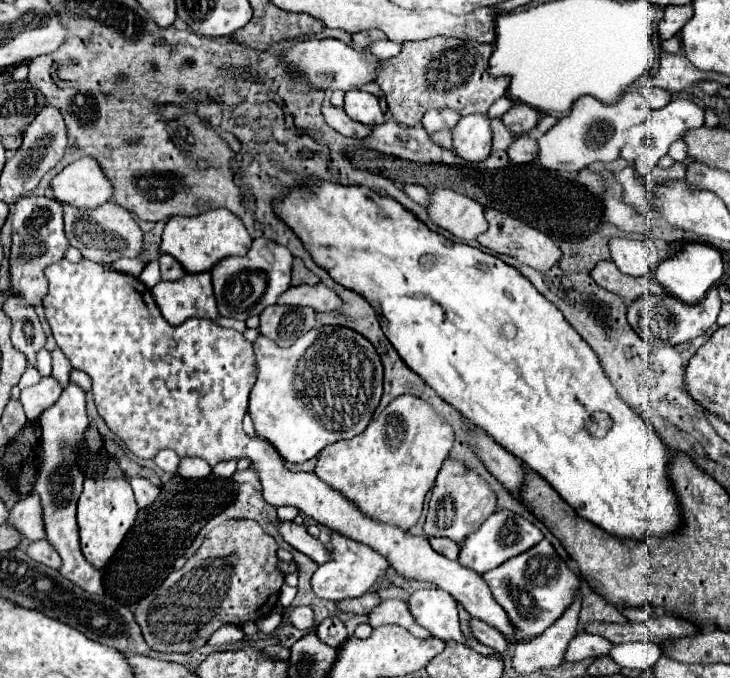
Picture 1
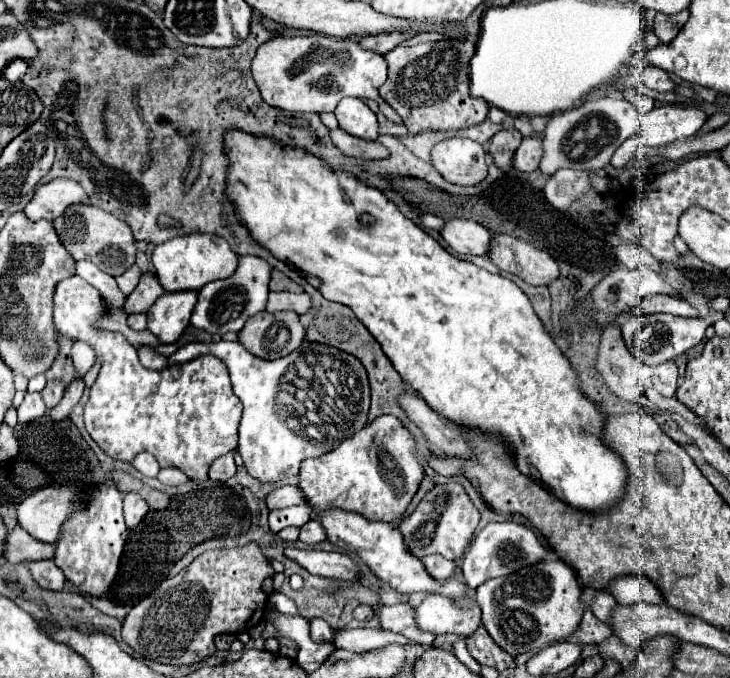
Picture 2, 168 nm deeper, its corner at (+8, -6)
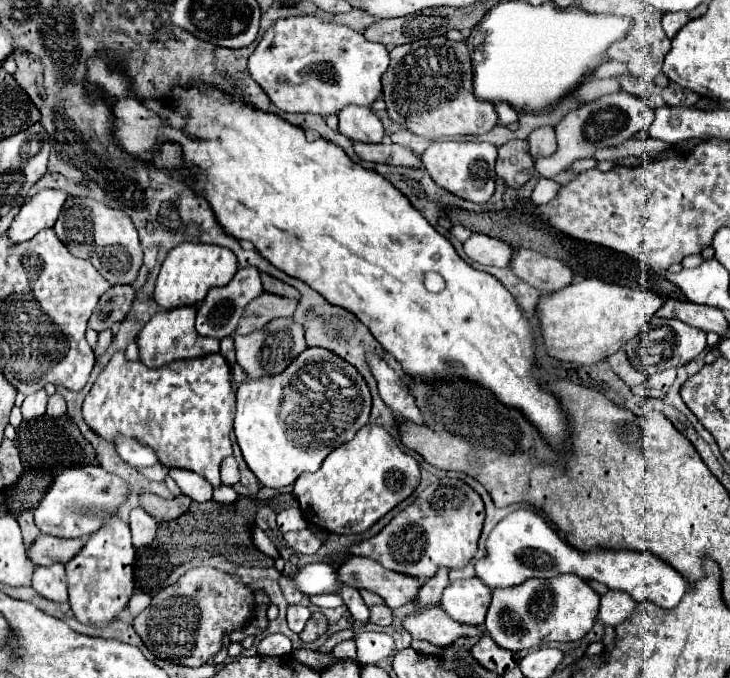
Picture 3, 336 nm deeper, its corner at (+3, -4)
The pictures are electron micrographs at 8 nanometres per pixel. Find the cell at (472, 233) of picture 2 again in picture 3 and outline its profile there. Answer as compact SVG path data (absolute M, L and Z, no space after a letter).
M473 233L465 243L463 249L469 259L481 263L481 265L493 265L493 267L507 267L513 259L513 249L489 235Z

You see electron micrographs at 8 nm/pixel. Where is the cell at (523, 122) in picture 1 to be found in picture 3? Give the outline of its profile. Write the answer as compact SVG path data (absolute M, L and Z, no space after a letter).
M513 139L499 147L499 157L495 165L495 173L499 179L503 179L509 187L519 189L523 183L527 183L535 175L535 161L529 155L529 143L521 139Z

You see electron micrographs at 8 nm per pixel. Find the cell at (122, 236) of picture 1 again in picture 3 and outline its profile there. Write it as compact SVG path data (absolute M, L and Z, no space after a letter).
M69 197L53 225L53 231L75 257L91 261L109 283L131 285L137 279L137 271L143 263L143 247L139 243L137 229L125 211L109 209L105 203L89 197Z

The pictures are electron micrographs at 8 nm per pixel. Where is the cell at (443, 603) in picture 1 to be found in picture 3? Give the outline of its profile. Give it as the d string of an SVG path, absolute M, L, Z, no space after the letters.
M477 577L467 581L453 581L445 589L441 599L441 607L455 621L467 625L483 625L489 603L491 603L491 589Z

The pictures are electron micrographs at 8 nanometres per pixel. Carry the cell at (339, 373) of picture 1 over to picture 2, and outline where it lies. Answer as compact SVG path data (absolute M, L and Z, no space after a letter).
M230 341L191 342L172 354L168 358L168 363L169 365L184 363L206 353L218 355L230 371L234 393L240 397L244 405L244 413L242 413L242 421L238 429L238 437L240 437L238 451L244 459L246 471L262 483L278 481L280 477L298 475L300 463L306 457L316 457L316 455L336 449L344 439L350 439L354 433L358 433L366 425L368 407L370 407L370 383L368 383L364 365L350 353L344 353L324 343L304 341L298 349L294 349L282 359L264 361L248 353L238 343L230 343Z

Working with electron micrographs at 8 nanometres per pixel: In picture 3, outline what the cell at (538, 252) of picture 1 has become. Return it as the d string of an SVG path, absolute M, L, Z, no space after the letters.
M531 249L515 251L511 269L519 279L533 285L541 293L563 289L573 281L573 271L565 263L551 257L543 257Z

